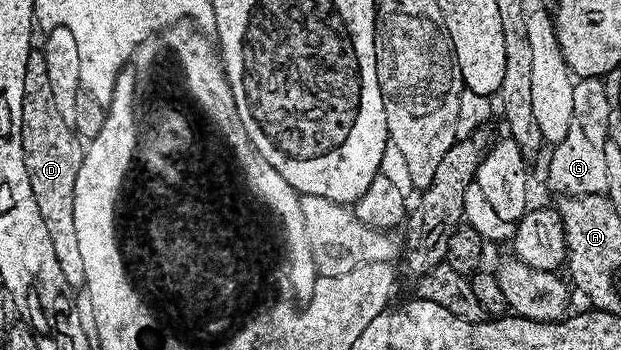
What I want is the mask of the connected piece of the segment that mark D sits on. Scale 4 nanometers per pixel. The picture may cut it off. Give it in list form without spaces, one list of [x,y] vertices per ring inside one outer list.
[[[32,50],[25,66],[21,118],[23,153],[29,170],[29,186],[33,186],[33,198],[37,198],[37,210],[41,210],[49,238],[53,238],[53,250],[57,253],[57,262],[61,262],[65,282],[72,289],[82,289],[85,285],[85,261],[81,258],[81,245],[77,242],[77,226],[73,226],[73,198],[85,144],[76,135],[73,125],[61,118],[61,110],[57,110],[49,82],[49,66],[45,66],[45,58],[39,50]]]

